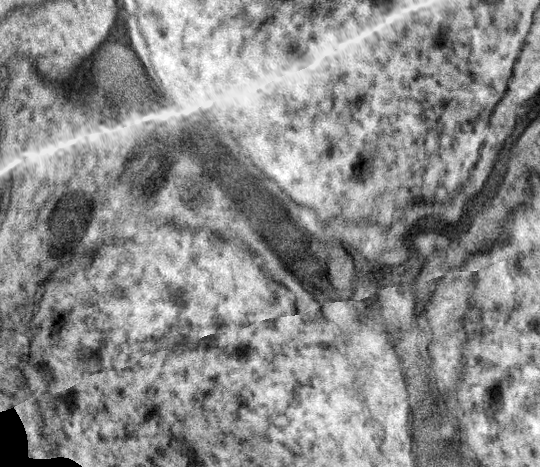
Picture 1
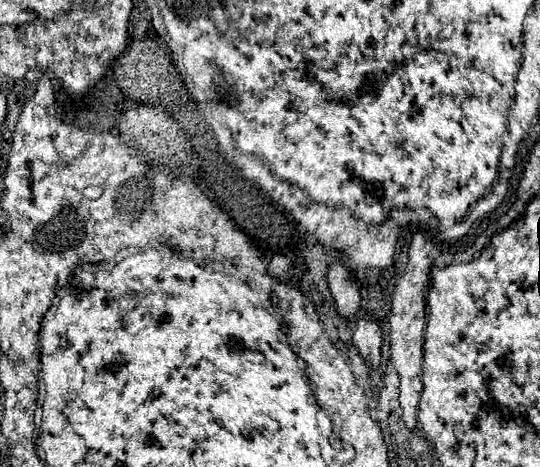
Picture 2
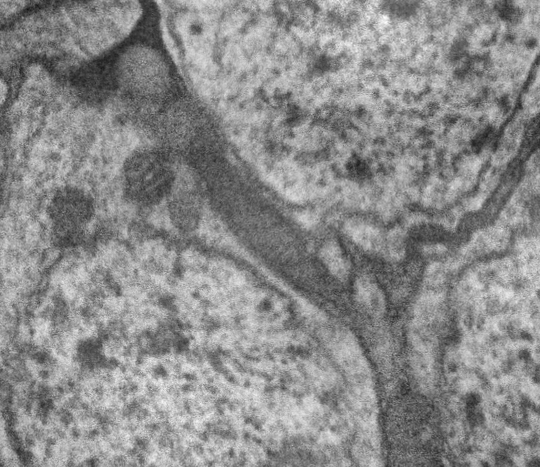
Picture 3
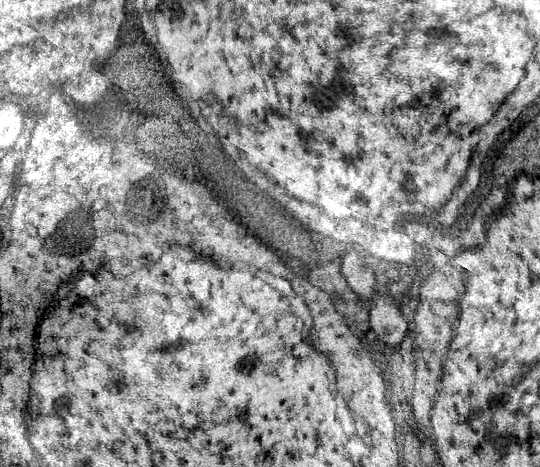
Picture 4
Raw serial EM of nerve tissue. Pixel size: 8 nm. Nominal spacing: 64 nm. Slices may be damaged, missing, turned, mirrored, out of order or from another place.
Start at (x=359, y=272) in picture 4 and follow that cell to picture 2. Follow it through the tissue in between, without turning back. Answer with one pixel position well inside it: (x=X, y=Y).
(x=345, y=293)

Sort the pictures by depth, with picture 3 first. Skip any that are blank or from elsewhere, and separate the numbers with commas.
3, 1, 4, 2

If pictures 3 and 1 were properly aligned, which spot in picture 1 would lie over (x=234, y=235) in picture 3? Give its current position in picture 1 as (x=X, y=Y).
(x=246, y=219)

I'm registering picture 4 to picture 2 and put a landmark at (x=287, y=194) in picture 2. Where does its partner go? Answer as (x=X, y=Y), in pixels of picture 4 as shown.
(x=298, y=209)

